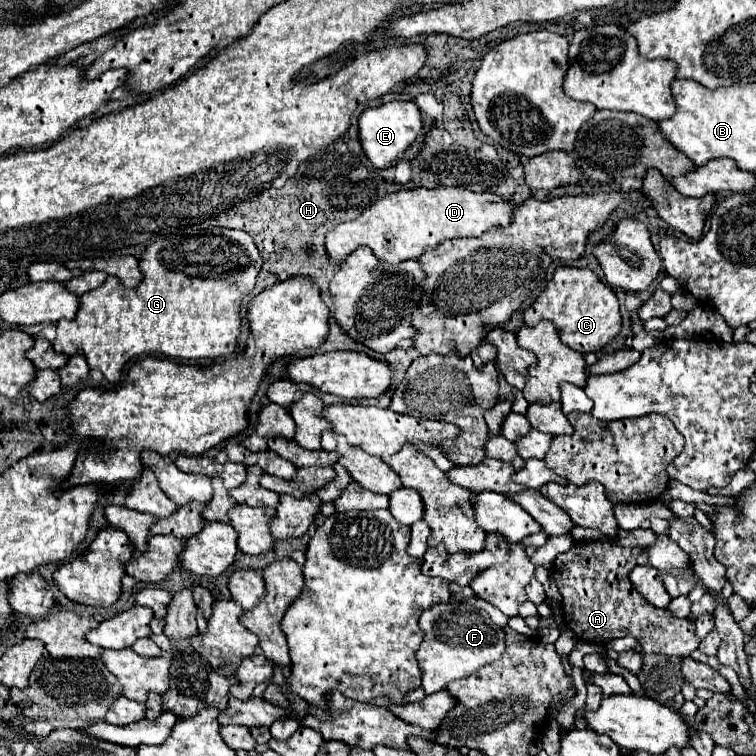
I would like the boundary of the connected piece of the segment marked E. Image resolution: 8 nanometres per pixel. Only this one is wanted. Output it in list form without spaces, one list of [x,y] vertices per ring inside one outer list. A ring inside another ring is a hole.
[[[389,102],[377,108],[367,108],[359,116],[359,142],[365,156],[375,168],[391,166],[421,132],[421,112],[415,102]]]

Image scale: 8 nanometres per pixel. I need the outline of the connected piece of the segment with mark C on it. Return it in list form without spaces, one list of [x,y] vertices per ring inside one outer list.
[[[557,266],[545,290],[523,312],[523,324],[533,326],[539,320],[553,322],[561,342],[565,342],[569,348],[581,354],[601,350],[621,330],[621,314],[615,292],[609,286],[605,286],[599,280],[599,276],[593,274],[589,268],[575,266]]]

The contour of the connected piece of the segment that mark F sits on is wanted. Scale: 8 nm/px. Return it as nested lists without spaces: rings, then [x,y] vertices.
[[[453,600],[447,604],[431,606],[425,610],[425,614],[421,614],[419,626],[425,638],[417,650],[417,664],[421,670],[421,688],[425,694],[443,690],[449,682],[473,674],[477,668],[499,660],[505,652],[503,630],[491,624],[489,614],[475,608],[471,600]]]

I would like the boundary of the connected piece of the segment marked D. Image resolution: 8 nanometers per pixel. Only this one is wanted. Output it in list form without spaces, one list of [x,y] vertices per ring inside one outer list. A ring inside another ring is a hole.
[[[413,188],[393,192],[371,208],[361,212],[355,220],[341,222],[325,238],[325,252],[329,262],[341,264],[359,246],[367,246],[373,254],[389,264],[415,260],[427,248],[433,248],[449,238],[481,236],[495,226],[509,226],[513,206],[491,192],[469,192],[463,188]]]

